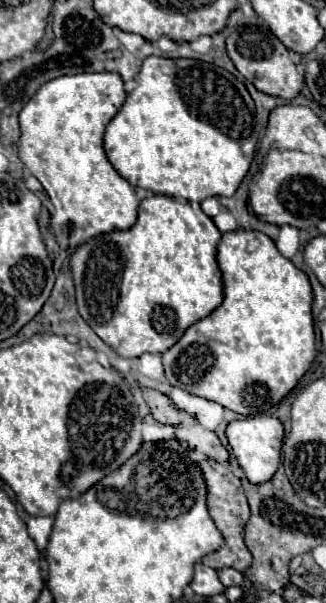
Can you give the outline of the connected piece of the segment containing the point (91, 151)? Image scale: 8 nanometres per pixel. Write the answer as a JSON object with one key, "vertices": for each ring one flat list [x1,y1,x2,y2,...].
{"vertices":[[81,73,43,83,19,113,19,159,49,195,55,207,49,219,51,235,65,251,75,251,97,235,131,229,137,221,135,189,113,169,103,151,105,125,123,101,123,81,117,73]]}

